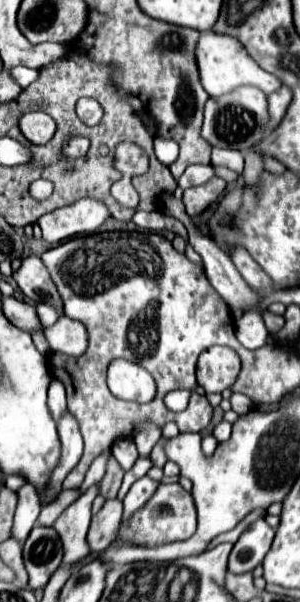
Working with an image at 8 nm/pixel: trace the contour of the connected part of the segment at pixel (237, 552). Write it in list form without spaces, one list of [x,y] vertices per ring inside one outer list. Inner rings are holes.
[[[265,519],[255,521],[233,545],[233,551],[229,555],[229,571],[231,573],[253,571],[267,555],[273,537],[275,531],[265,523]]]

